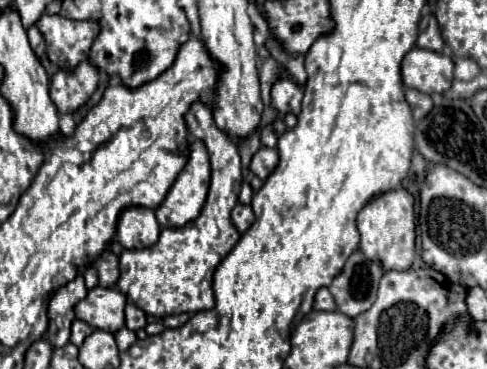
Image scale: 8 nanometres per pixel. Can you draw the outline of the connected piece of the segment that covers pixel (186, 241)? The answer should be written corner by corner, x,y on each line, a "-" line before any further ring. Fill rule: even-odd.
195,101
185,113
185,125
191,139
203,139
211,157
211,187
207,201
197,219
183,227
167,227
161,231
159,241
147,249
123,249
119,257
121,279
117,287
131,303
153,317
167,317
173,313
205,311
215,305
213,299
213,273
223,257
239,241
239,231
231,223
231,209
237,205
241,189
241,159
237,141
221,131
213,121
209,105
-
125,283
125,287
121,287

